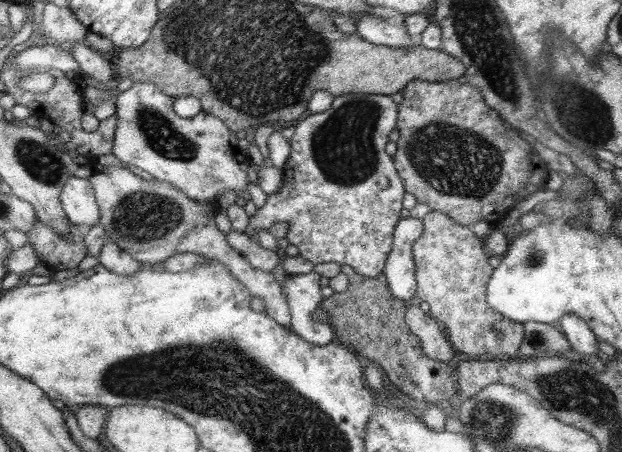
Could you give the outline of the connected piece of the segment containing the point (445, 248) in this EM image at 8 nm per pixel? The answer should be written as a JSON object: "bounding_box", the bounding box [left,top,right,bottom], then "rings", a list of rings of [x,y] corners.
{"bounding_box":[412,211,524,356],"rings":[[[429,211],[423,218],[423,232],[421,237],[414,242],[412,252],[414,255],[414,270],[416,277],[416,294],[427,302],[431,310],[428,314],[442,325],[448,342],[456,353],[467,356],[516,356],[523,342],[524,326],[496,312],[486,300],[485,292],[493,268],[488,264],[488,254],[483,246],[483,239],[477,238],[473,229],[463,226],[455,219],[441,211]]]}

